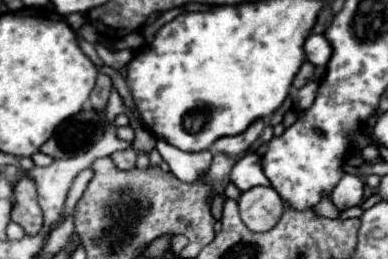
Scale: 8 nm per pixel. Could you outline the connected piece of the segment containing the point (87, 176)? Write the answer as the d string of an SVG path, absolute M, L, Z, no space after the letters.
M85 169L85 171L81 171L81 173L75 177L75 181L73 181L73 185L71 185L71 189L69 189L69 195L67 195L67 199L65 199L65 207L63 207L63 211L61 211L61 221L73 213L73 209L75 209L79 197L83 195L87 183L91 181L91 177L93 177L93 171L91 171L91 169Z

